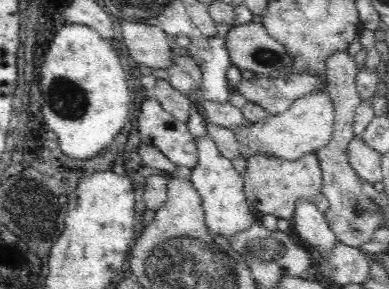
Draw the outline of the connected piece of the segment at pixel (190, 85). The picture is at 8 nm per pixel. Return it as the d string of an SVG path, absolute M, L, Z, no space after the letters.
M174 54L171 58L173 58L173 63L167 69L150 69L149 67L144 71L153 74L157 80L168 81L183 95L188 96L191 91L197 91L199 87L202 87L202 71L193 55Z

